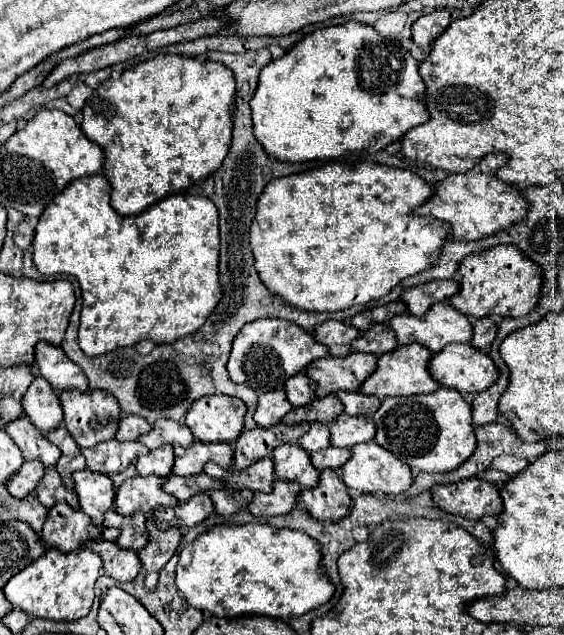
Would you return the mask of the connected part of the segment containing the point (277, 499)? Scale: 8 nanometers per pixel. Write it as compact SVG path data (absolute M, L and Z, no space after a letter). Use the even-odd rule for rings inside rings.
M275 480L273 482L273 492L269 492L269 494L255 492L247 510L253 516L279 516L279 514L291 512L295 508L295 500L297 500L299 492L301 492L299 484L285 482L285 480Z

